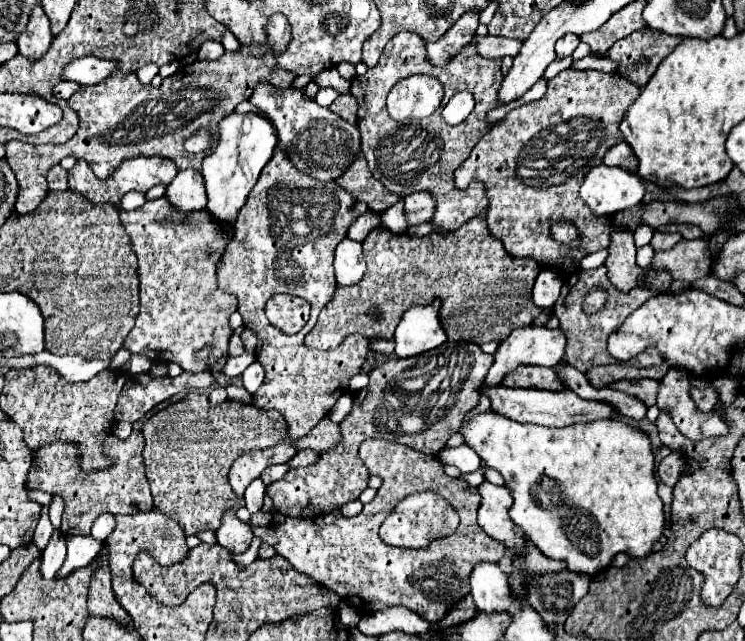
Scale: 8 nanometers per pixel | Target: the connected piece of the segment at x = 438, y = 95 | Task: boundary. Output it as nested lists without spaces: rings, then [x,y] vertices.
[[[416,74],[399,81],[387,96],[387,111],[397,121],[425,119],[443,99],[443,85],[435,77]]]

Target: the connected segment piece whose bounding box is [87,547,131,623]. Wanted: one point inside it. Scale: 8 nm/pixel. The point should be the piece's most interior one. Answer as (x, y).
(101, 601)

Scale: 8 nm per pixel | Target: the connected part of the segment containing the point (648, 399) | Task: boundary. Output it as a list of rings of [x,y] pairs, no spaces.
[[[621,379],[621,381],[613,381],[609,385],[609,389],[623,391],[623,393],[639,399],[645,407],[651,407],[651,405],[655,405],[655,399],[657,399],[659,381],[655,381],[655,379]]]

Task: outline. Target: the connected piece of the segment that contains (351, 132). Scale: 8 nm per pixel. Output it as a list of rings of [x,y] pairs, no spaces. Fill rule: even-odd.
[[[259,85],[257,93],[249,99],[253,105],[263,109],[269,121],[275,125],[279,143],[285,147],[293,165],[319,181],[333,181],[341,175],[361,151],[361,137],[355,125],[341,121],[327,107],[319,107],[315,101],[305,101],[301,89],[285,89],[285,93],[269,93],[267,85]]]

